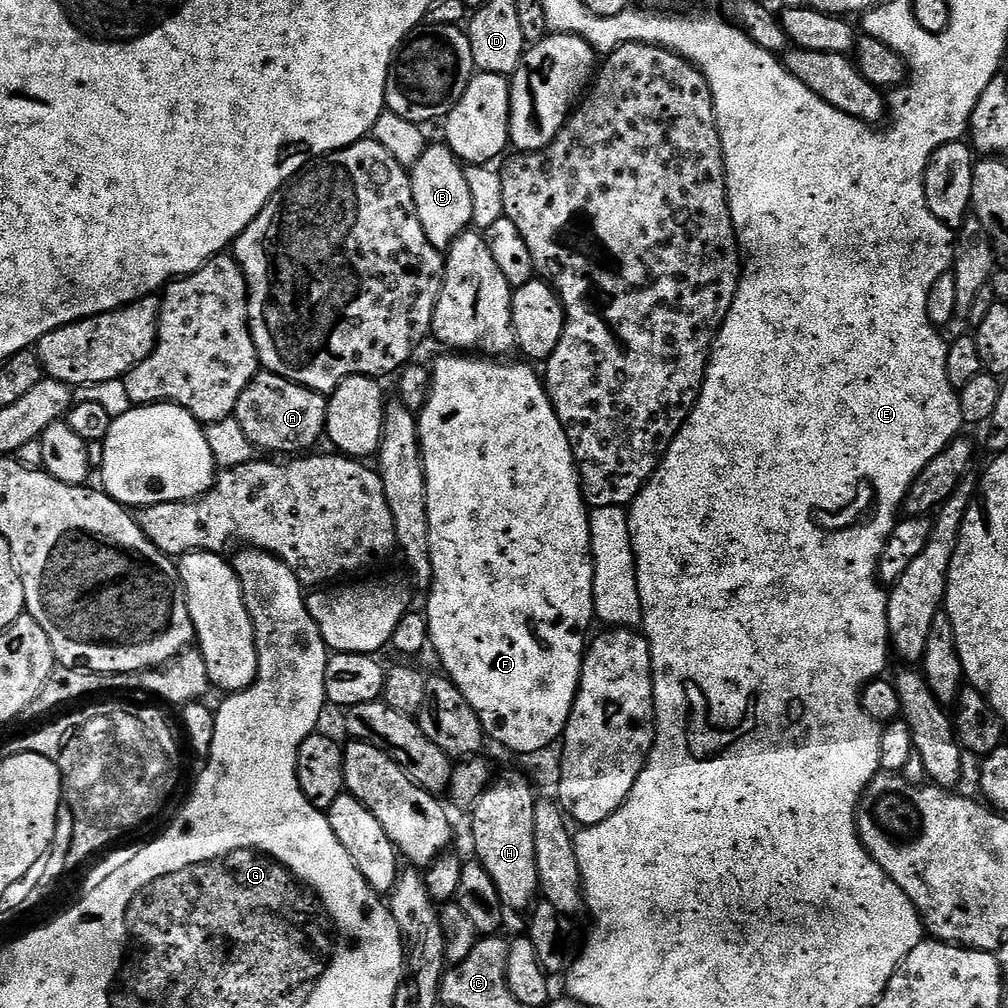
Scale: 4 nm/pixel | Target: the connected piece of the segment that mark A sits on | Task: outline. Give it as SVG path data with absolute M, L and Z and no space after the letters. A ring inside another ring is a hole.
M267 370L257 371L256 377L248 383L246 390L238 398L234 418L238 426L242 426L242 434L251 442L253 449L264 454L276 454L272 452L292 452L288 454L304 454L319 442L320 436L325 435L328 427L328 401L325 393L315 392L301 384L295 384L293 380L282 378L278 374Z

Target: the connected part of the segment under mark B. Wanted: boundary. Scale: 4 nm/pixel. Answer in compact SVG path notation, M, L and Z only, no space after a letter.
M429 143L425 147L422 158L418 158L418 162L411 165L410 175L414 206L418 210L418 222L422 222L422 230L426 230L426 238L430 238L430 246L447 250L462 233L473 227L474 198L470 194L470 182L465 165L448 149L447 143L439 143Z

